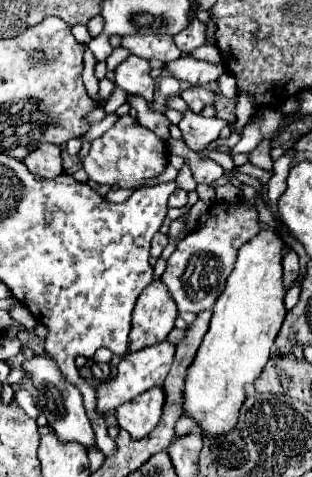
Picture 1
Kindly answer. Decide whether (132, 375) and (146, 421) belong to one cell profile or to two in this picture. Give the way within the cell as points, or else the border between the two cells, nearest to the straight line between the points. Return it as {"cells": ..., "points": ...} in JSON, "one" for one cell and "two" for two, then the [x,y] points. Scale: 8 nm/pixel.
{"cells":"two","points":[[115,411],[116,408],[119,408],[126,402],[131,402],[132,398],[136,398],[136,396],[143,394],[146,390],[156,386],[163,386]]}

